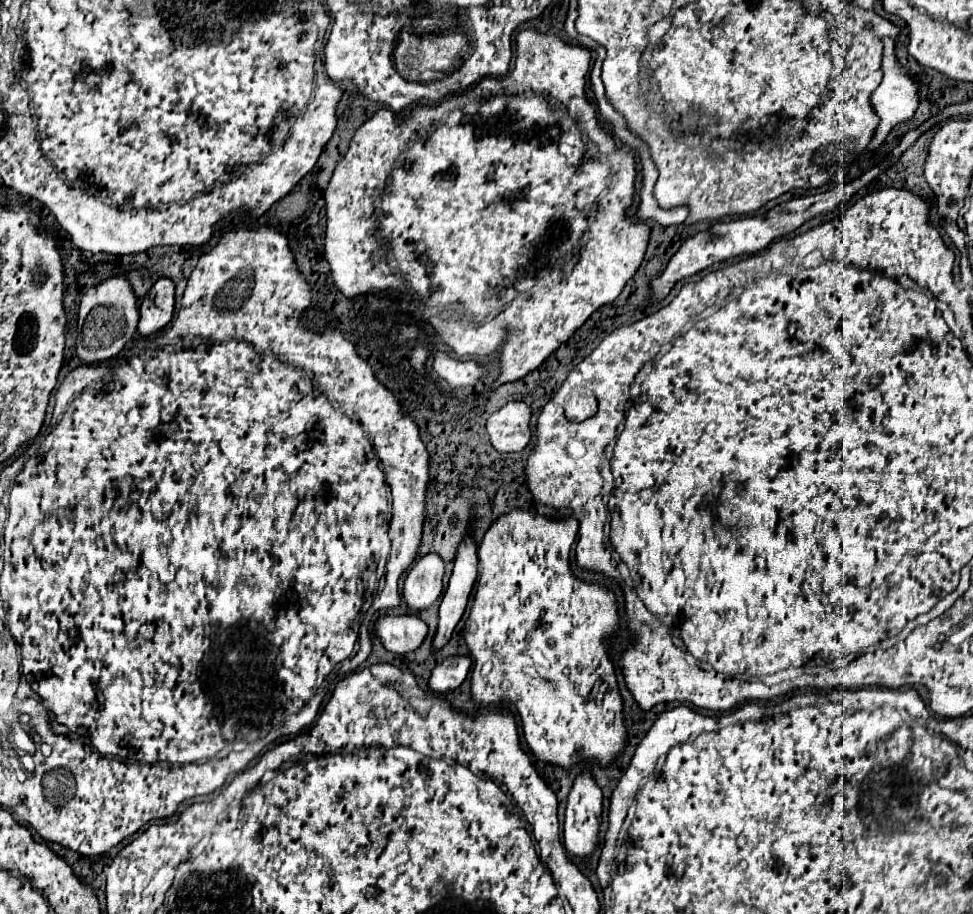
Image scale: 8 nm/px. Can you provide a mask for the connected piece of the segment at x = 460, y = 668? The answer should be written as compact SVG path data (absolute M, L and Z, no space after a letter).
M450 656L446 660L442 660L434 670L432 670L432 676L430 676L430 688L438 694L444 694L448 690L454 690L458 688L468 670L470 670L470 656Z

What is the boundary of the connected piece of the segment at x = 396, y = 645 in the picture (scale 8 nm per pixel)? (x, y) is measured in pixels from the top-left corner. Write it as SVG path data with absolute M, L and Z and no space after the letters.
M384 616L376 624L376 632L386 650L406 654L422 646L428 626L418 616Z

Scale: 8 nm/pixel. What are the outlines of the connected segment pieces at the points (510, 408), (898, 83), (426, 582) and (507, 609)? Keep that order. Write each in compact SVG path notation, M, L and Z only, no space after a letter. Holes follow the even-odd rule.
M508 402L486 422L486 434L498 452L520 452L530 442L530 408L524 402Z
M882 38L882 44L884 44L884 54L882 54L882 68L884 68L884 80L880 82L880 86L872 92L872 96L870 96L870 104L872 104L872 108L874 108L874 112L876 112L876 116L880 118L880 122L878 122L878 126L876 126L876 130L874 130L874 136L872 136L872 140L870 140L870 144L866 146L866 150L874 150L874 148L878 148L884 140L886 140L886 136L890 134L890 130L896 126L896 124L900 124L900 122L906 122L906 120L910 120L912 116L914 116L914 112L916 112L916 108L918 108L918 84L910 78L910 74L906 72L906 68L902 68L900 66L900 62L896 60L896 54L894 54L894 40L892 38Z
M430 552L422 556L404 580L404 600L414 610L424 610L432 606L442 594L444 562L438 554Z
M522 508L498 518L478 546L480 586L476 588L474 606L464 626L466 644L470 656L474 656L472 696L476 702L514 704L534 756L560 768L572 768L588 758L598 758L602 764L608 764L626 746L622 698L616 688L614 664L606 652L618 628L616 600L614 594L604 588L590 586L572 576L570 548L574 540L574 518L550 520ZM484 668L490 668L490 672L484 674Z

